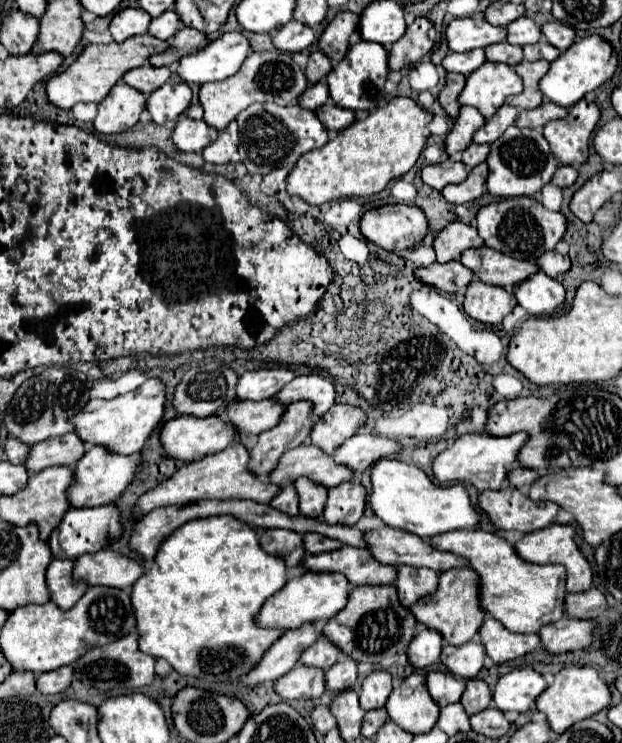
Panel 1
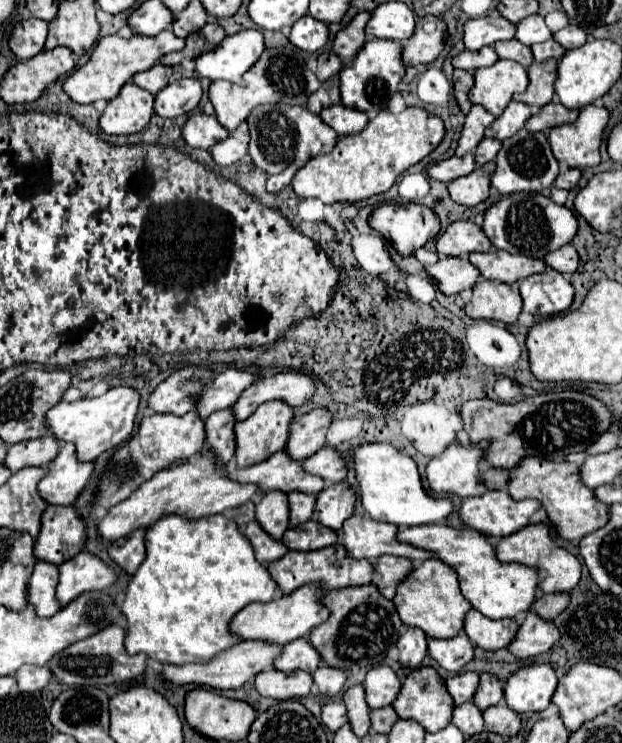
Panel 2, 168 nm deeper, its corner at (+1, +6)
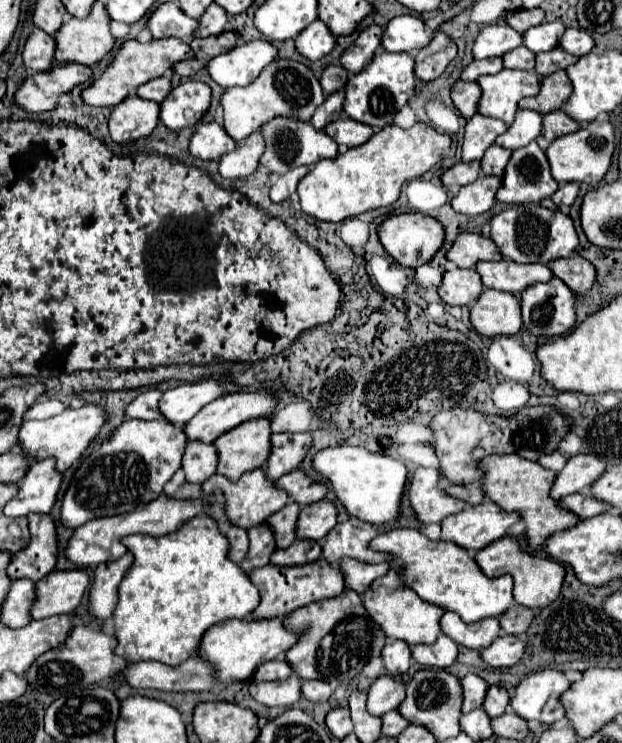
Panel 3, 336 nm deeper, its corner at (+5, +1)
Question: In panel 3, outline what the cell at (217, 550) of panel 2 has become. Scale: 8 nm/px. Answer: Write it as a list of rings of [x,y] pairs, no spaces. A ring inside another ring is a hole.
[[[199,515],[191,521],[187,521],[179,531],[163,537],[151,537],[151,535],[131,535],[123,539],[125,547],[135,555],[133,567],[125,575],[125,579],[119,585],[119,603],[115,607],[113,619],[115,619],[115,635],[119,639],[119,645],[115,653],[129,663],[139,661],[161,661],[165,665],[181,665],[189,657],[199,653],[199,645],[203,639],[203,633],[225,619],[245,619],[249,613],[253,613],[261,601],[257,587],[251,583],[247,573],[233,563],[229,557],[229,541],[219,531],[217,521],[209,515]]]

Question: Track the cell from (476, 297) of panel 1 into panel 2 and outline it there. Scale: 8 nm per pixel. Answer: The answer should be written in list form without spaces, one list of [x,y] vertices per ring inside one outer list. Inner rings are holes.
[[[483,278],[475,284],[473,296],[465,310],[473,320],[497,320],[515,324],[521,312],[521,296],[509,284]]]

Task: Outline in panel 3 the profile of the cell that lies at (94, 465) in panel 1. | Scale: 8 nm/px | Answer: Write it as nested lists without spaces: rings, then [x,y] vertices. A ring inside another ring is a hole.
[[[55,459],[37,461],[19,485],[19,493],[5,505],[5,515],[23,517],[33,513],[33,509],[45,509],[37,513],[51,513],[59,489],[63,483],[63,473],[57,471]]]

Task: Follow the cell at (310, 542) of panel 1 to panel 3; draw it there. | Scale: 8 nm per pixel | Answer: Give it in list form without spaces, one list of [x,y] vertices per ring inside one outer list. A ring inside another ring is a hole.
[[[297,539],[291,547],[287,549],[277,549],[271,555],[271,563],[273,565],[281,565],[281,567],[289,567],[289,565],[305,565],[311,561],[317,561],[323,553],[321,543],[315,543],[311,539]]]

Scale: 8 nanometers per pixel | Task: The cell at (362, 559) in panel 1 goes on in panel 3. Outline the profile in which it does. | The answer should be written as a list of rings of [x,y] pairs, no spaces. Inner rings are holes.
[[[317,559],[315,563],[307,563],[301,567],[277,567],[277,565],[265,565],[259,569],[253,569],[249,573],[249,579],[255,583],[255,587],[261,593],[261,603],[253,611],[255,617],[285,617],[291,615],[291,611],[305,607],[307,603],[323,601],[337,597],[345,591],[345,577],[341,575],[337,565],[329,565],[325,559]]]

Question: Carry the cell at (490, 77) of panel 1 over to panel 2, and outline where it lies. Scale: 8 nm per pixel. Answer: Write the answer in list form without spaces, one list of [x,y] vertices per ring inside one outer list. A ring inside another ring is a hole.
[[[497,60],[489,68],[475,70],[475,86],[469,92],[469,100],[499,116],[511,102],[513,94],[525,92],[527,84],[527,70],[521,64],[513,60]]]

